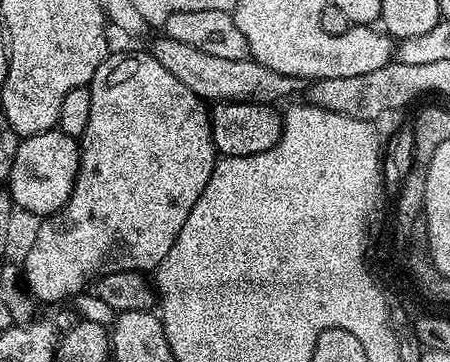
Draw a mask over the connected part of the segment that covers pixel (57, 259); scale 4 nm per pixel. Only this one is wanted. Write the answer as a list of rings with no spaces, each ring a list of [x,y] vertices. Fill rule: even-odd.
[[[109,52],[98,67],[98,71],[94,71],[92,84],[88,86],[88,90],[90,91],[90,123],[86,123],[84,136],[78,141],[80,170],[76,176],[74,191],[70,195],[70,199],[66,199],[66,203],[57,213],[52,213],[41,220],[38,227],[38,239],[35,240],[34,247],[30,248],[30,253],[22,262],[24,284],[27,285],[33,298],[40,303],[64,300],[67,302],[76,294],[85,292],[97,279],[114,271],[134,271],[135,273],[155,271],[162,263],[162,259],[166,259],[170,247],[174,247],[174,239],[178,239],[178,231],[182,231],[182,223],[186,223],[186,215],[190,215],[194,203],[198,203],[198,195],[202,195],[206,183],[210,183],[210,175],[218,160],[214,139],[210,131],[209,106],[201,101],[198,95],[194,95],[194,91],[190,91],[190,87],[178,83],[178,79],[174,79],[174,75],[170,75],[170,71],[166,71],[166,67],[162,67],[162,63],[158,63],[158,59],[154,59],[151,52]]]

